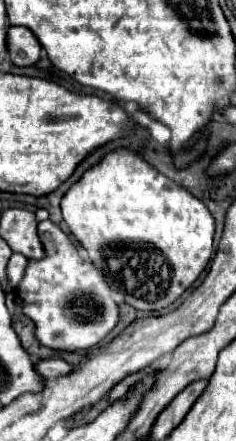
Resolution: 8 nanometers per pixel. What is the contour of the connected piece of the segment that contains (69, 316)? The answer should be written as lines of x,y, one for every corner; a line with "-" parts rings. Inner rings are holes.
49,219
41,221
39,237
45,247
45,259
29,261
25,277
17,287
17,293
25,301
23,311
35,323
35,335
41,345
61,351
89,351
117,325
119,307
111,299
111,289
101,271
79,255
59,225

